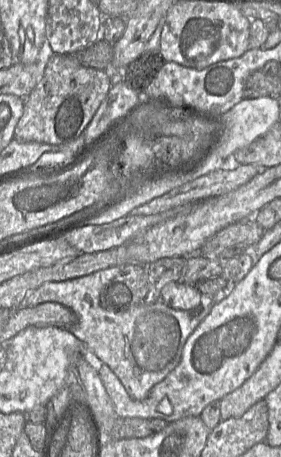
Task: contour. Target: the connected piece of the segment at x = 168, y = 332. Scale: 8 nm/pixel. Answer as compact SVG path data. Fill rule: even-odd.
M114 266L70 280L44 283L28 293L22 300L20 307L32 307L41 303L56 302L72 310L76 314L78 321L74 326L63 329L69 329L90 352L109 366L133 399L143 400L148 396L150 390L180 363L182 351L188 337L210 313L214 302L204 300L194 310L174 309L166 305L162 300L152 304L142 303L123 312L105 310L100 305L101 292L119 273L120 267Z

